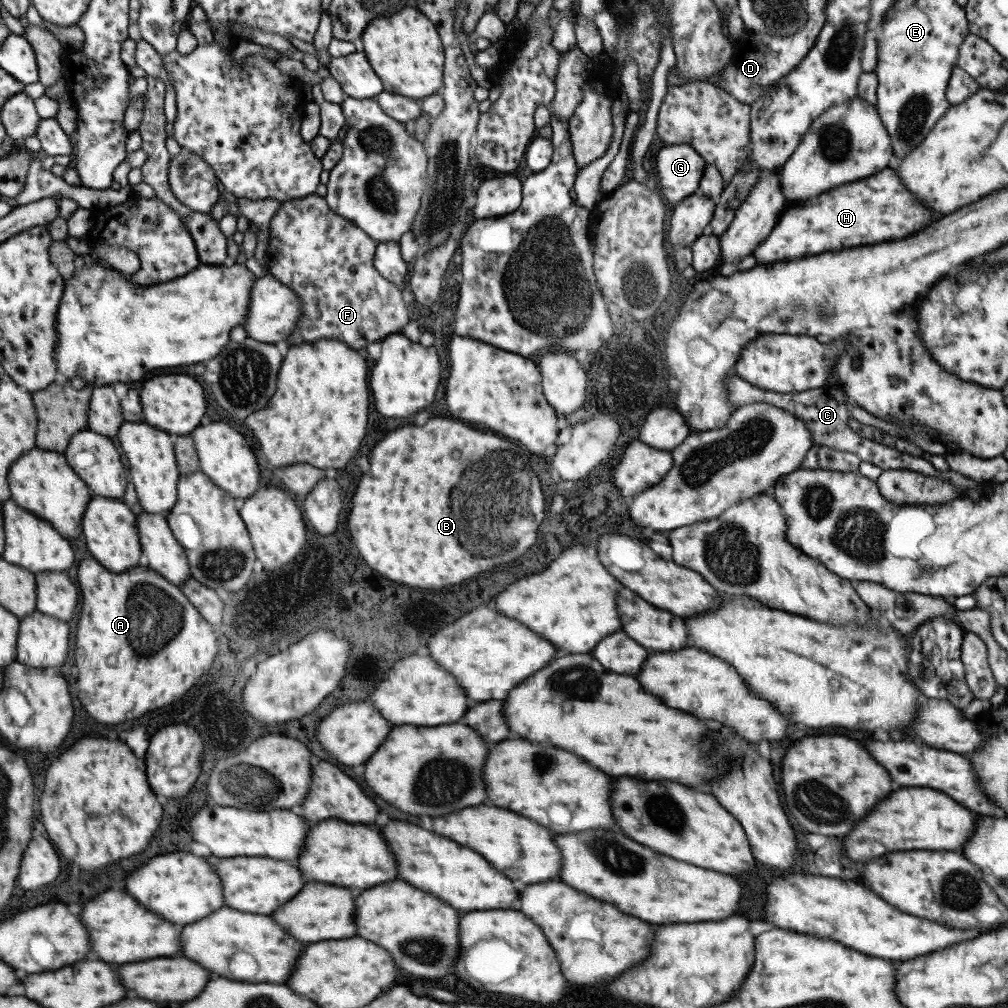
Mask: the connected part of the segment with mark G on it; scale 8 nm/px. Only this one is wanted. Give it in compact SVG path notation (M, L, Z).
M667 144L661 147L655 158L655 170L657 170L655 180L659 194L663 194L665 202L676 204L686 196L698 193L698 184L705 164L697 151L688 144Z

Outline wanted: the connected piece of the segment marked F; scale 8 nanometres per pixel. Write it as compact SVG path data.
M314 192L279 205L268 224L265 253L269 254L269 263L265 269L267 274L289 287L301 299L302 314L298 316L295 328L303 341L333 339L357 351L371 342L379 343L384 336L400 332L401 327L407 324L407 310L400 290L385 280L373 266L376 243L350 220L335 214L327 206L326 200Z

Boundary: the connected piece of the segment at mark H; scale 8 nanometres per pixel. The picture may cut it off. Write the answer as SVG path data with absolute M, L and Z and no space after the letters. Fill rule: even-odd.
M892 165L865 180L837 186L815 196L813 200L795 204L783 216L779 214L771 234L752 252L754 259L758 264L771 263L829 250L833 252L841 248L877 244L883 240L899 240L901 236L905 238L907 234L913 234L927 226L931 220L939 218L939 214L929 212L925 206L919 208L919 202L913 200L911 192L903 194L901 182L889 168L893 168Z

